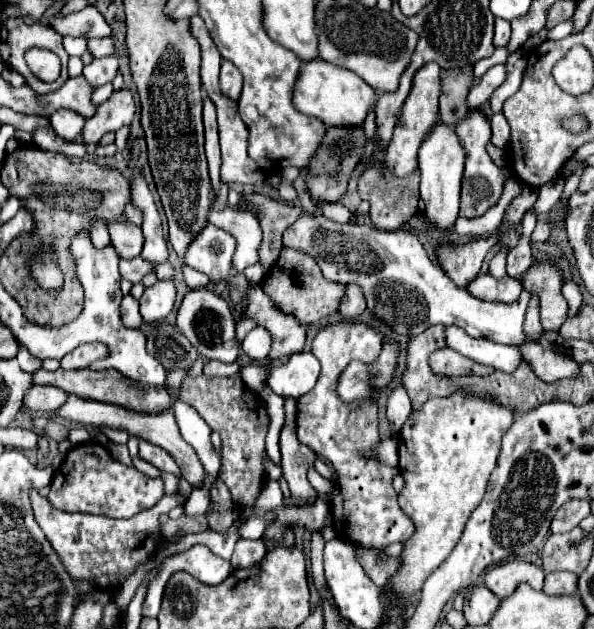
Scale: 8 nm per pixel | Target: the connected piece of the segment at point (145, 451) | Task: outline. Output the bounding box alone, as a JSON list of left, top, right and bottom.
[139,440,181,476]

